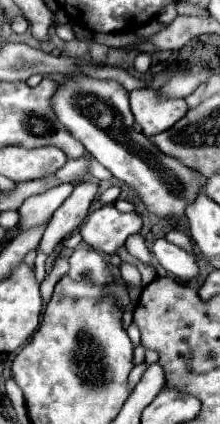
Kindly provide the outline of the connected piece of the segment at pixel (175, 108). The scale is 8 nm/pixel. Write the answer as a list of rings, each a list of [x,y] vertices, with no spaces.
[[[151,88],[129,92],[129,102],[135,122],[141,126],[145,136],[165,132],[187,112],[185,100],[161,100],[161,96]]]

